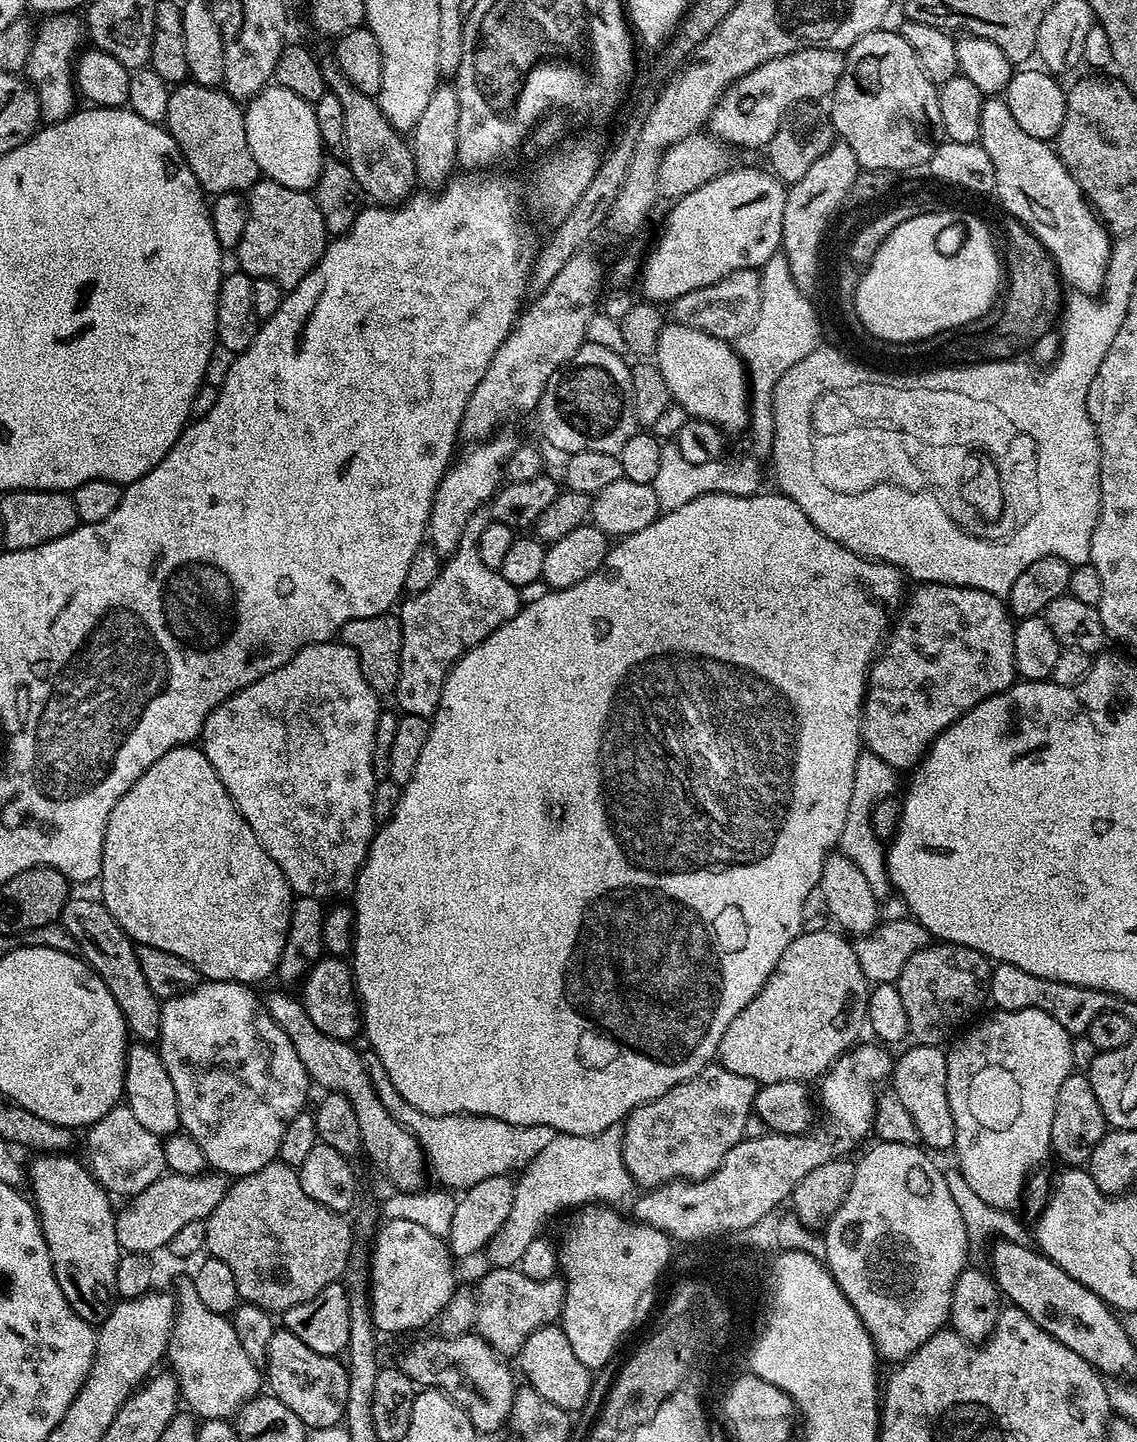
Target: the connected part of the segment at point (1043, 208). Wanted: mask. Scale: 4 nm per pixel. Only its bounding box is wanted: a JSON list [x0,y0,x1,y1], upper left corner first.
[978,98,1114,294]

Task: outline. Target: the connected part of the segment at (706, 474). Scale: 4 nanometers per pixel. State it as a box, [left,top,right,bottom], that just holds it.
[652,443,761,512]

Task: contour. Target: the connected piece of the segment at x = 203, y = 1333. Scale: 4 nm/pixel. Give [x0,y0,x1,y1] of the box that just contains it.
[167,1278,262,1420]

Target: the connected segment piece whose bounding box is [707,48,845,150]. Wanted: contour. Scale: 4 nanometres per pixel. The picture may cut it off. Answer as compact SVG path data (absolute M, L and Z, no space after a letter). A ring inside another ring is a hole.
M799 48L797 52L774 58L738 78L724 91L716 108L708 117L707 127L711 135L717 136L733 149L767 149L774 130L793 104L820 102L831 97L838 78L844 73L845 53L833 48Z

